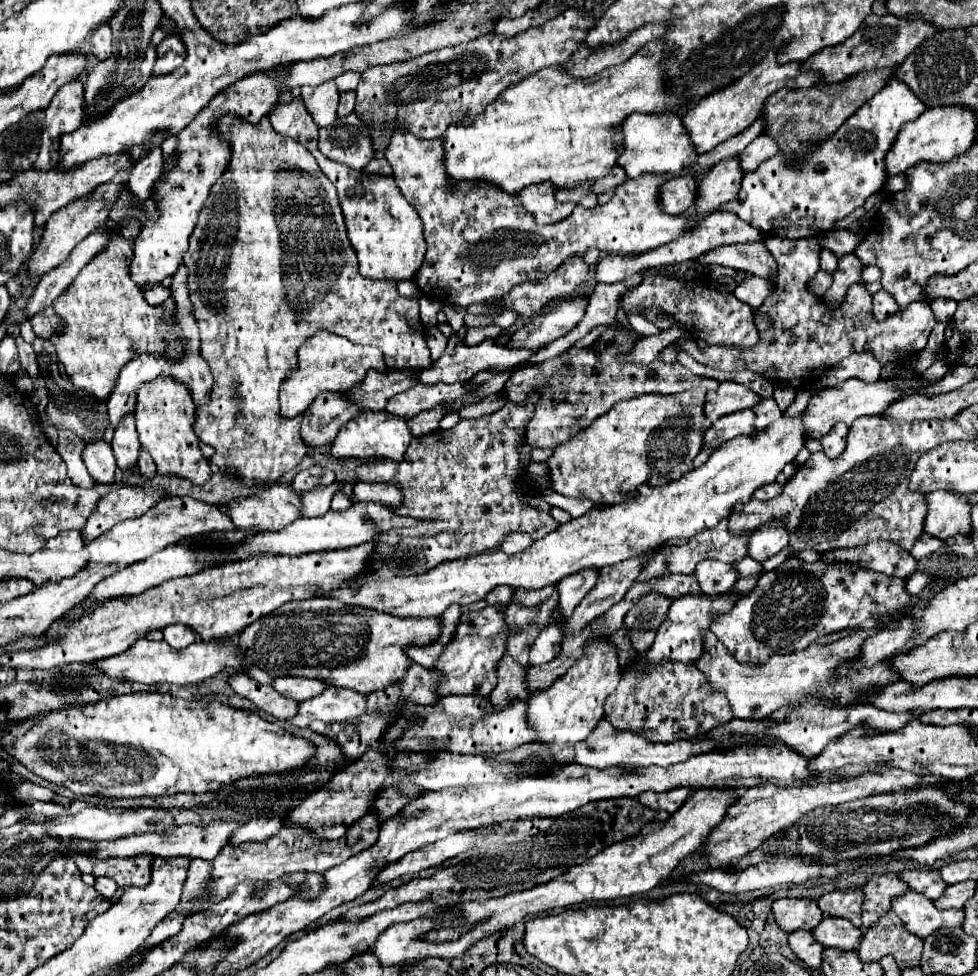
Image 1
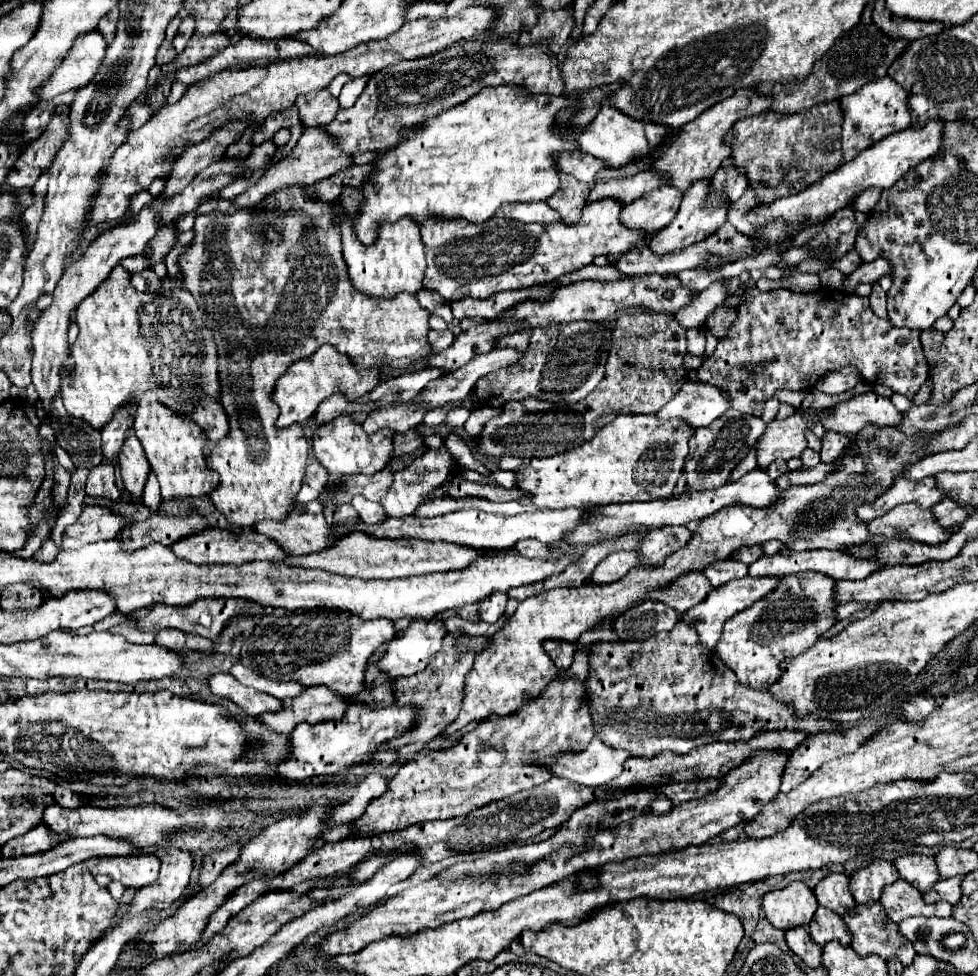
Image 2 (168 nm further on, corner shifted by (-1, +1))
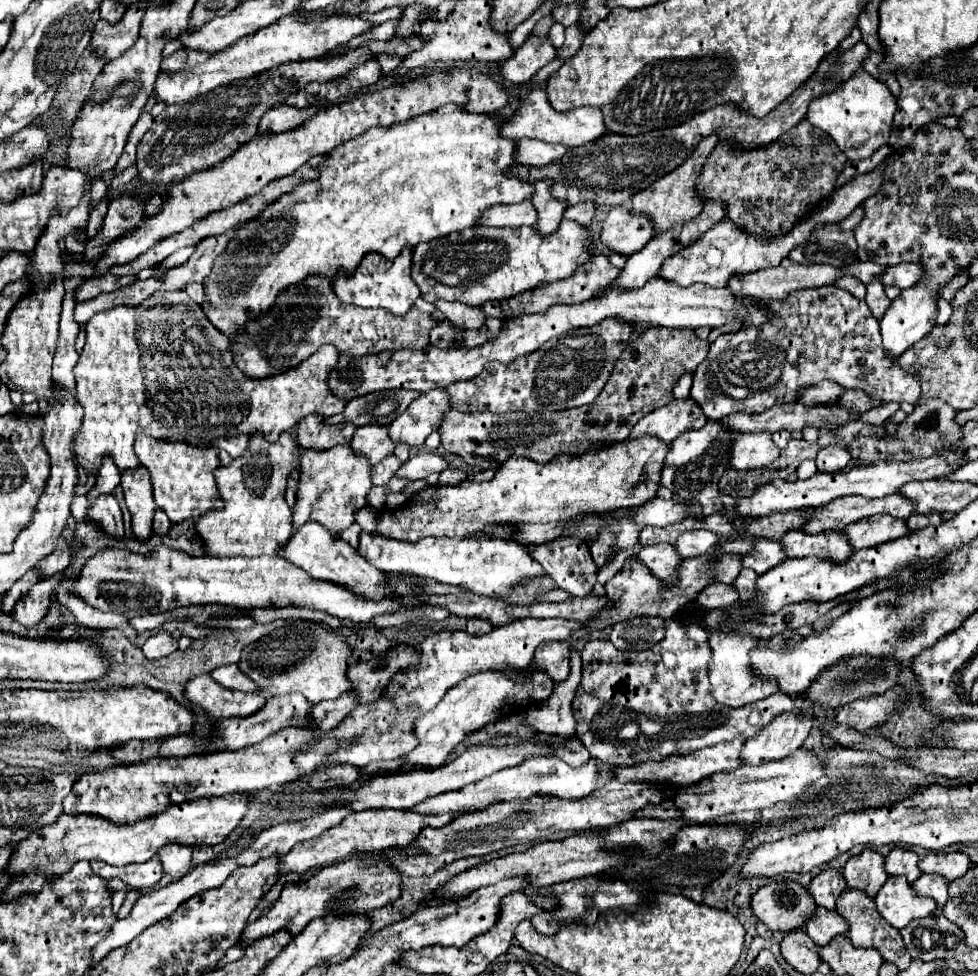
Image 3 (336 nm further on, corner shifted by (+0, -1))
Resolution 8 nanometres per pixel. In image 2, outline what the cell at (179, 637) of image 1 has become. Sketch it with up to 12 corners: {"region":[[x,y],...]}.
{"region":[[159,630],[155,644],[167,650],[185,648],[185,632]]}

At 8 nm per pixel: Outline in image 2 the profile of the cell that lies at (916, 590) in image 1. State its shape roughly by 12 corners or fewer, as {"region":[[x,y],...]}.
{"region":[[848,602],[836,609],[837,621],[848,619],[853,612],[876,610],[877,603]]}

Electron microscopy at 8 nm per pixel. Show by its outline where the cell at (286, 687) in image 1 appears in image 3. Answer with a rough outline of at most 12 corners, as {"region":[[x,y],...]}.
{"region":[[220,666],[210,674],[226,688],[258,692],[260,688],[238,668]]}

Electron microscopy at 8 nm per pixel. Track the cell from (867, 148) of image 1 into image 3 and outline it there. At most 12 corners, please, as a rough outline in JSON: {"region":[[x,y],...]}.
{"region":[[868,72],[806,118],[848,160],[888,142],[896,96]]}

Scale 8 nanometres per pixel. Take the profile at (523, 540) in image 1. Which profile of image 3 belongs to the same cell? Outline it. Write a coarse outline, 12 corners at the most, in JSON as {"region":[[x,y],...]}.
{"region":[[524,544],[560,588],[584,598],[596,582],[588,544]]}

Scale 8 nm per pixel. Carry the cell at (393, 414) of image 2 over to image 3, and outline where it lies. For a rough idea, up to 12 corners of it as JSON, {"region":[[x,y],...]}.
{"region":[[366,424],[354,432],[352,448],[376,466],[394,452],[386,426]]}

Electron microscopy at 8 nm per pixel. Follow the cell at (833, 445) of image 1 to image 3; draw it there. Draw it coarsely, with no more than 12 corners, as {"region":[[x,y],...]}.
{"region":[[840,444],[820,448],[820,472],[836,472],[850,462],[850,452]]}

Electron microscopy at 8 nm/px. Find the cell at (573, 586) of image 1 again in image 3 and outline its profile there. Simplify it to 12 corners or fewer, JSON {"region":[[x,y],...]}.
{"region":[[672,544],[644,546],[638,559],[666,584],[676,582],[682,556]]}

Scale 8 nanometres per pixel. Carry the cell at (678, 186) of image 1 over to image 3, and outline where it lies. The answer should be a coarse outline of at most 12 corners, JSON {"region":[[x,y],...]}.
{"region":[[616,206],[600,242],[630,256],[644,248],[654,226],[648,214]]}

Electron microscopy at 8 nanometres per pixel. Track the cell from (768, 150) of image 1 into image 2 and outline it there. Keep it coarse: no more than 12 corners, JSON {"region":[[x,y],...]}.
{"region":[[725,160],[713,176],[713,186],[723,186],[729,202],[745,192],[747,180]]}

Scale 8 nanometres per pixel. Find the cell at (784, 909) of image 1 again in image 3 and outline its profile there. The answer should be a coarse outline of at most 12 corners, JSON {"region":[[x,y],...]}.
{"region":[[798,882],[752,896],[758,920],[778,932],[804,928],[818,908]]}

